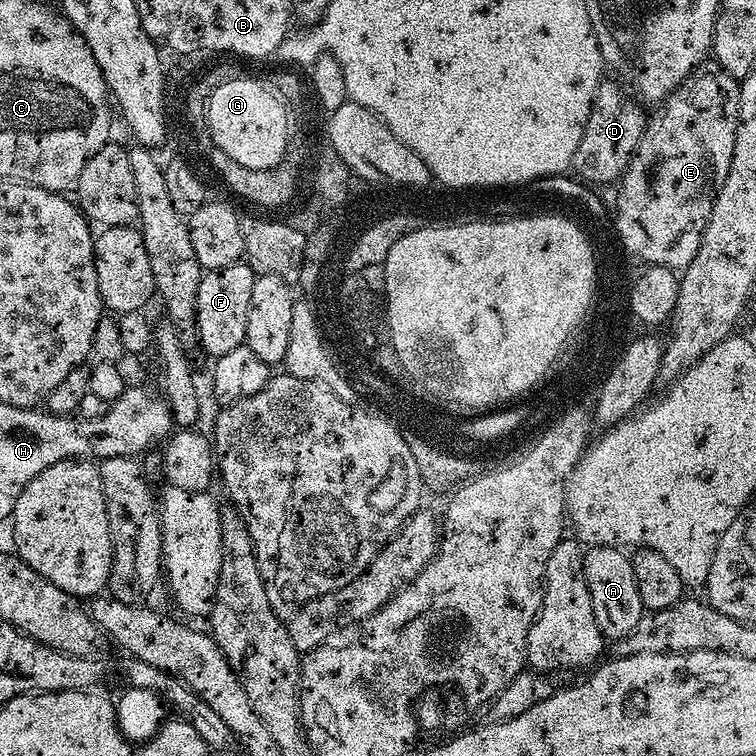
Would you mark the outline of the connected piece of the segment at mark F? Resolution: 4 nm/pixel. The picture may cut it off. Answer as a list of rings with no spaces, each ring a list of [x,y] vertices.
[[[247,262],[205,271],[198,282],[196,303],[196,340],[212,358],[227,354],[246,338],[246,314],[250,310],[250,293],[254,291],[256,273]]]

